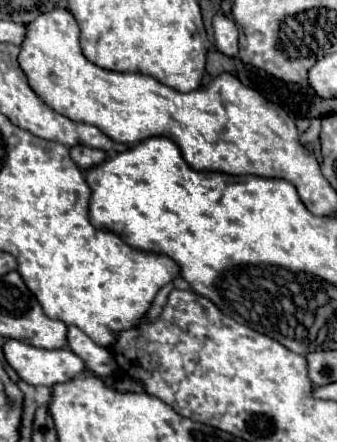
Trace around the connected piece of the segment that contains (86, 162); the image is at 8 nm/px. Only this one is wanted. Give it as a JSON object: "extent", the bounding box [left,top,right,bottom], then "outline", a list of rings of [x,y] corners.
{"extent":[70,145,106,171],"outline":[[[76,145],[70,149],[70,157],[82,171],[86,171],[86,169],[92,169],[94,165],[100,165],[106,159],[106,153],[98,151],[98,149],[84,147],[84,145]]]}

